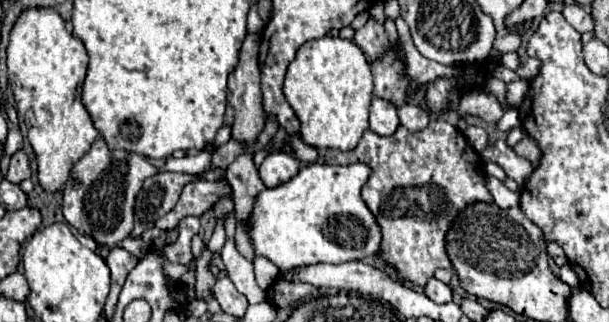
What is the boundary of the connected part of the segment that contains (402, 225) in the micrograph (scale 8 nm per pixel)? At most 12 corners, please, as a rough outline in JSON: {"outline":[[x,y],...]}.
{"outline":[[440,117],[368,129],[328,165],[372,169],[362,199],[380,257],[424,287],[452,267],[444,235],[492,203],[484,161]]}

